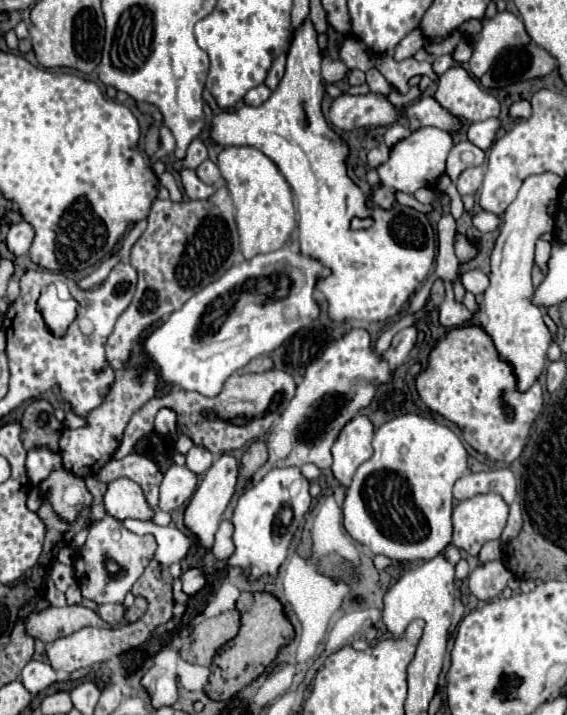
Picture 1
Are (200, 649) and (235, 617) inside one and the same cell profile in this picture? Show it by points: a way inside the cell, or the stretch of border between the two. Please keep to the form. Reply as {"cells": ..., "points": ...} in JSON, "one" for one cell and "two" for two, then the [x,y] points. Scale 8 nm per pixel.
{"cells":"one","points":[[215,633]]}

